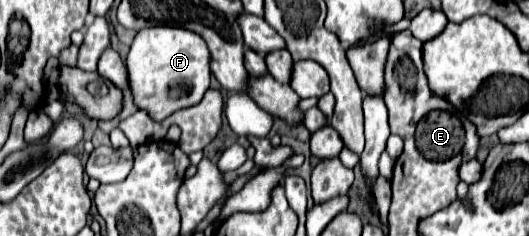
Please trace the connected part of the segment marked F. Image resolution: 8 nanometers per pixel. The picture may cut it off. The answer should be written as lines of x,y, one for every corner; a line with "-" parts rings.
167,24
151,26
149,29
141,29
135,35
135,41
129,49
129,55
125,59
127,71
129,71
129,85
131,93
135,97
135,103
139,109
147,109
153,119
161,121
175,113
177,109
185,109
191,105
197,105
203,99
203,93
209,89
209,79
211,79
211,59
209,59
209,49
203,37
197,33
191,33
181,26
170,26

